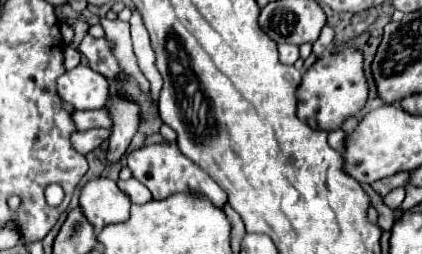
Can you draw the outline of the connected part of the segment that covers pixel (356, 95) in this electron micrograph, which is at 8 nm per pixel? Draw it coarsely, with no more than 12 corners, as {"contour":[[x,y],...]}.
{"contour":[[364,54],[318,58],[298,86],[298,118],[334,132],[368,102]]}

